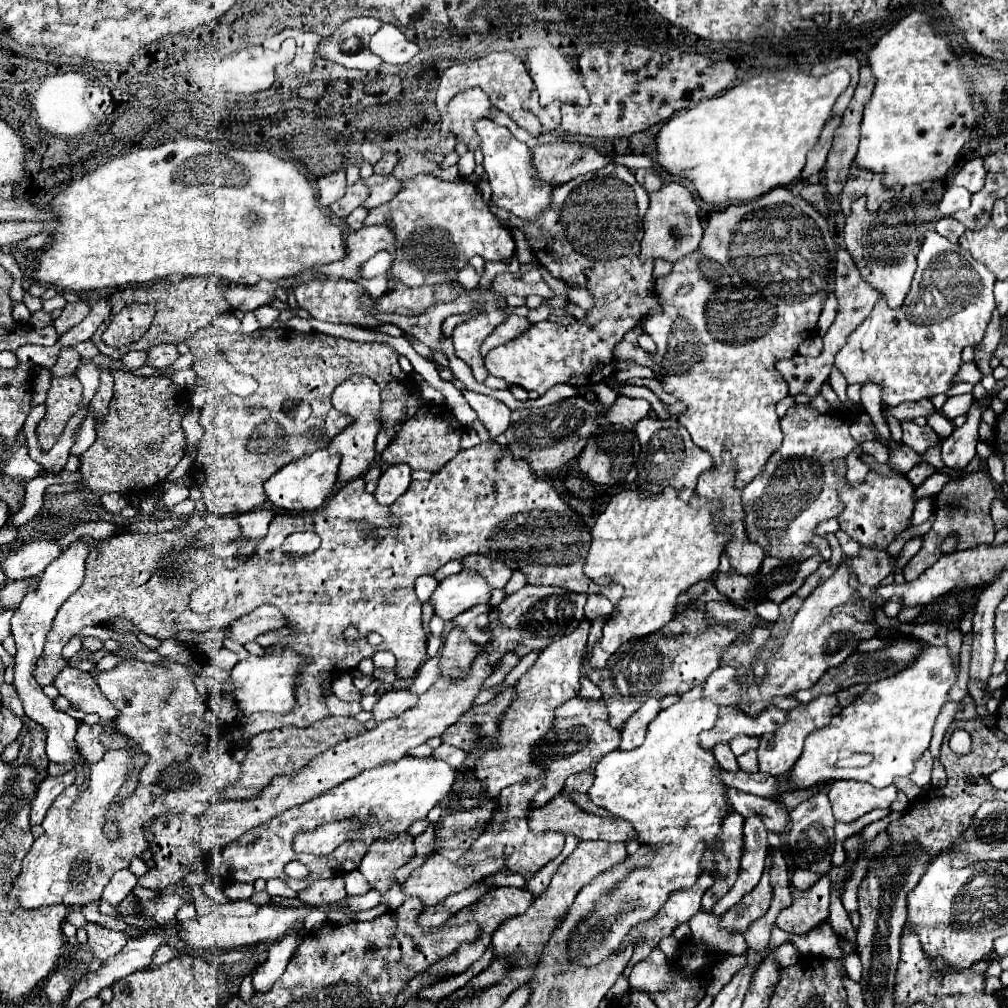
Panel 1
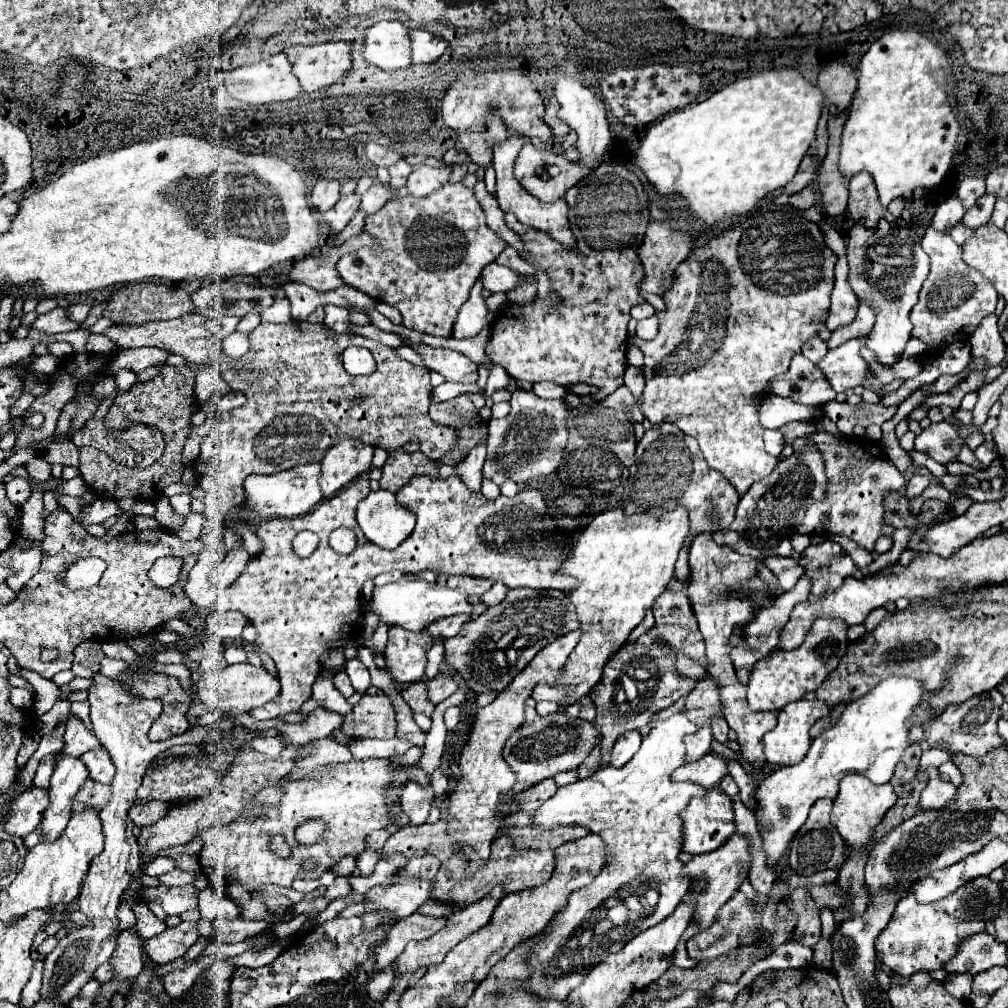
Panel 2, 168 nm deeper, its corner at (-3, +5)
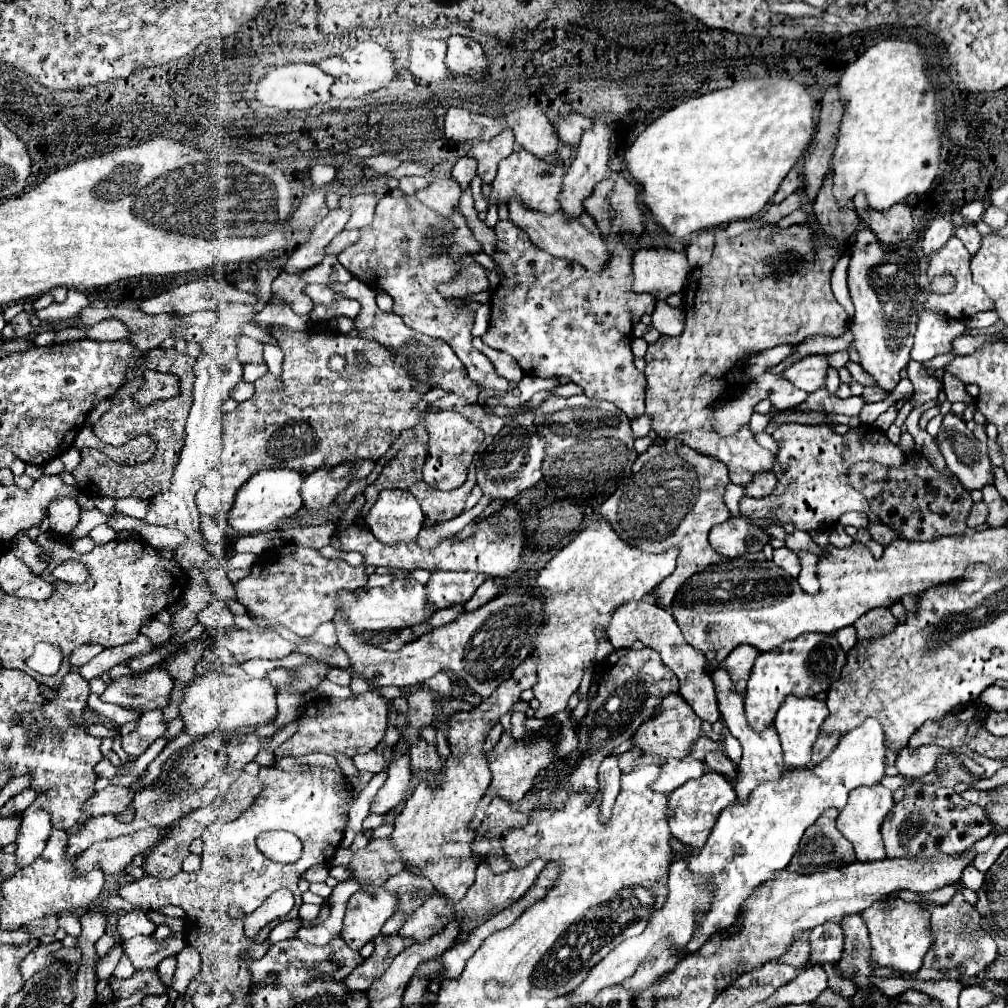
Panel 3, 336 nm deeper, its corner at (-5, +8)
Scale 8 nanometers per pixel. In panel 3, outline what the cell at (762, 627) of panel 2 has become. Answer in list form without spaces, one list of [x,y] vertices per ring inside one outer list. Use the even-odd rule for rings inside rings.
[[[740,645],[738,649],[734,649],[722,663],[722,667],[726,667],[726,671],[730,671],[730,679],[734,679],[734,685],[744,693],[746,689],[746,681],[752,669],[754,659],[760,655],[758,649],[748,647],[748,645]]]

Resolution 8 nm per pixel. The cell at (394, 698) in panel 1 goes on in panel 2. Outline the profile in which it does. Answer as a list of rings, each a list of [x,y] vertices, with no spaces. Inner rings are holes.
[[[364,694],[360,702],[344,716],[342,728],[350,738],[394,738],[396,734],[396,712],[388,696]]]

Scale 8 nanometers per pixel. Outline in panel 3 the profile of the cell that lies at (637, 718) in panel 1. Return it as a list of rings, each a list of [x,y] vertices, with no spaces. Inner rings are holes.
[[[608,755],[602,765],[600,765],[600,789],[604,793],[604,799],[602,799],[602,815],[600,819],[606,823],[606,819],[610,819],[610,811],[612,811],[612,805],[614,805],[614,799],[620,791],[620,767],[618,767],[618,759],[620,755]]]

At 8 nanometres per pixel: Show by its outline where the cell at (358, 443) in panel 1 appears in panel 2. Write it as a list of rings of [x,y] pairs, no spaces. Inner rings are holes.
[[[346,440],[330,448],[320,462],[320,488],[324,498],[336,494],[348,482],[362,476],[362,472],[368,472],[372,468],[372,452],[372,446],[358,440]]]

